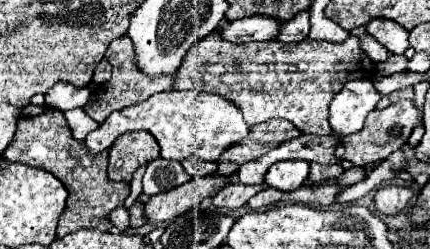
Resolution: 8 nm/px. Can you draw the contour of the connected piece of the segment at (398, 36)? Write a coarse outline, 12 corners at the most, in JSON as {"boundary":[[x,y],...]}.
{"boundary":[[373,19],[367,33],[389,53],[409,49],[407,29],[389,19]]}

